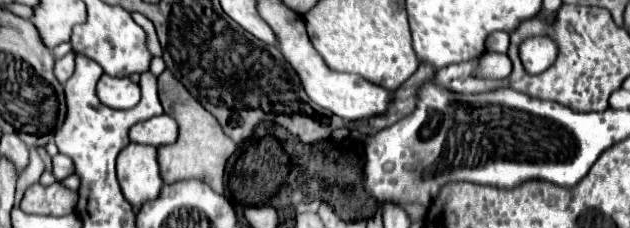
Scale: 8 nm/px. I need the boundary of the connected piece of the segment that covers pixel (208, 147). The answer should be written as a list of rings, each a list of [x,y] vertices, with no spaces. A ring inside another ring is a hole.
[[[165,70],[159,76],[159,100],[163,104],[165,114],[173,116],[179,122],[177,142],[157,150],[163,182],[175,184],[177,180],[205,180],[217,194],[223,194],[225,164],[227,164],[229,156],[233,156],[233,152],[237,150],[237,144],[233,140],[229,140],[229,136],[225,136],[225,132],[221,132],[217,118],[213,118],[211,112],[207,112],[169,70]]]

